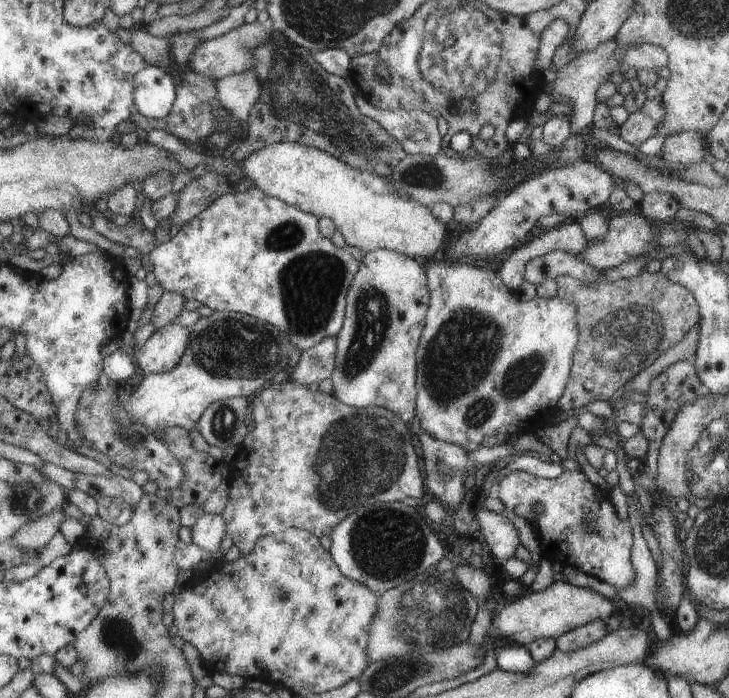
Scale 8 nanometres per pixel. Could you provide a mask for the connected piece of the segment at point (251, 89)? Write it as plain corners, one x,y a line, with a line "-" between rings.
249,69
215,80
216,97
233,119
244,125
246,116
260,95
260,84
255,71

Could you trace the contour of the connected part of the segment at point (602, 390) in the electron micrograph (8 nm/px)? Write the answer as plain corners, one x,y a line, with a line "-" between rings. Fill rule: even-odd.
643,271
636,277
619,279
612,283
595,280
581,282
563,275
554,278
556,295
576,306
576,325
579,327
579,343
572,354
572,368
568,384
560,396
561,411
577,410
595,400
609,401
613,392
625,382
647,368
655,358
685,336
700,320
699,304
684,286
673,283
661,271

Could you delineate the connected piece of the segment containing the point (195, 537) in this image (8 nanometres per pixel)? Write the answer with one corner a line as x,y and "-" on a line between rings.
203,513
190,528
191,540
202,548
206,555
213,554
219,550
219,542
226,534
225,529
226,522
221,515

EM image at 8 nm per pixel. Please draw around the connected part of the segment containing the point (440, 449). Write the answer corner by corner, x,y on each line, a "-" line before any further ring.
421,428
415,437
420,441
422,468
425,469
425,486
439,498
444,507
451,506
447,510
453,514
455,508
461,504
466,492
463,481
468,476
466,473
470,464
467,458
468,451
462,446
433,438

